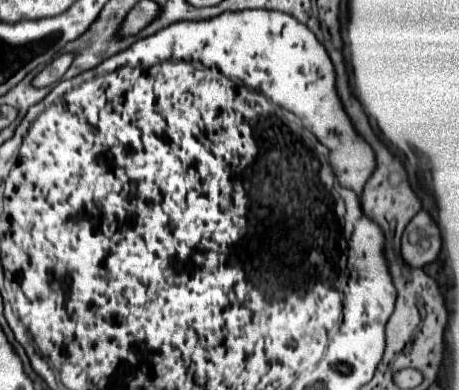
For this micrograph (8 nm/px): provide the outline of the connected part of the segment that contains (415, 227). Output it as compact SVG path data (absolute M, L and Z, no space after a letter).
M419 211L405 229L401 253L409 265L423 267L441 251L441 231L427 211Z

